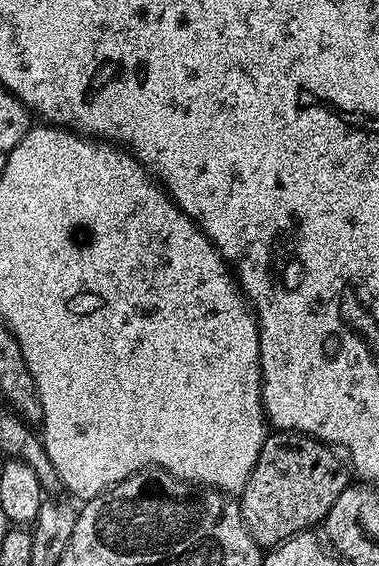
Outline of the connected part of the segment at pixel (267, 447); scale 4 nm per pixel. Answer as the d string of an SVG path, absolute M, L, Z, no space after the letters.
M268 434L257 465L237 499L245 525L260 549L274 549L286 544L290 535L302 536L308 528L322 524L329 509L333 509L333 501L349 485L348 460L335 451L338 450L310 435Z

